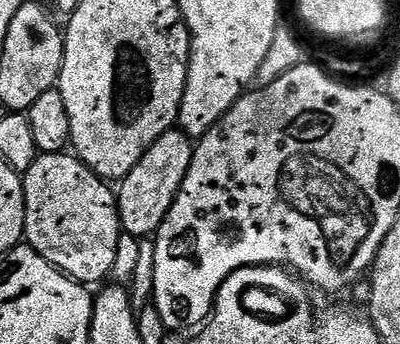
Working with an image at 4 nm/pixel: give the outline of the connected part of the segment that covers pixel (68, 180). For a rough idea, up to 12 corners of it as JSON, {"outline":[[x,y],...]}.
{"outline":[[75,155],[23,173],[24,240],[85,286],[112,275],[118,196]]}

